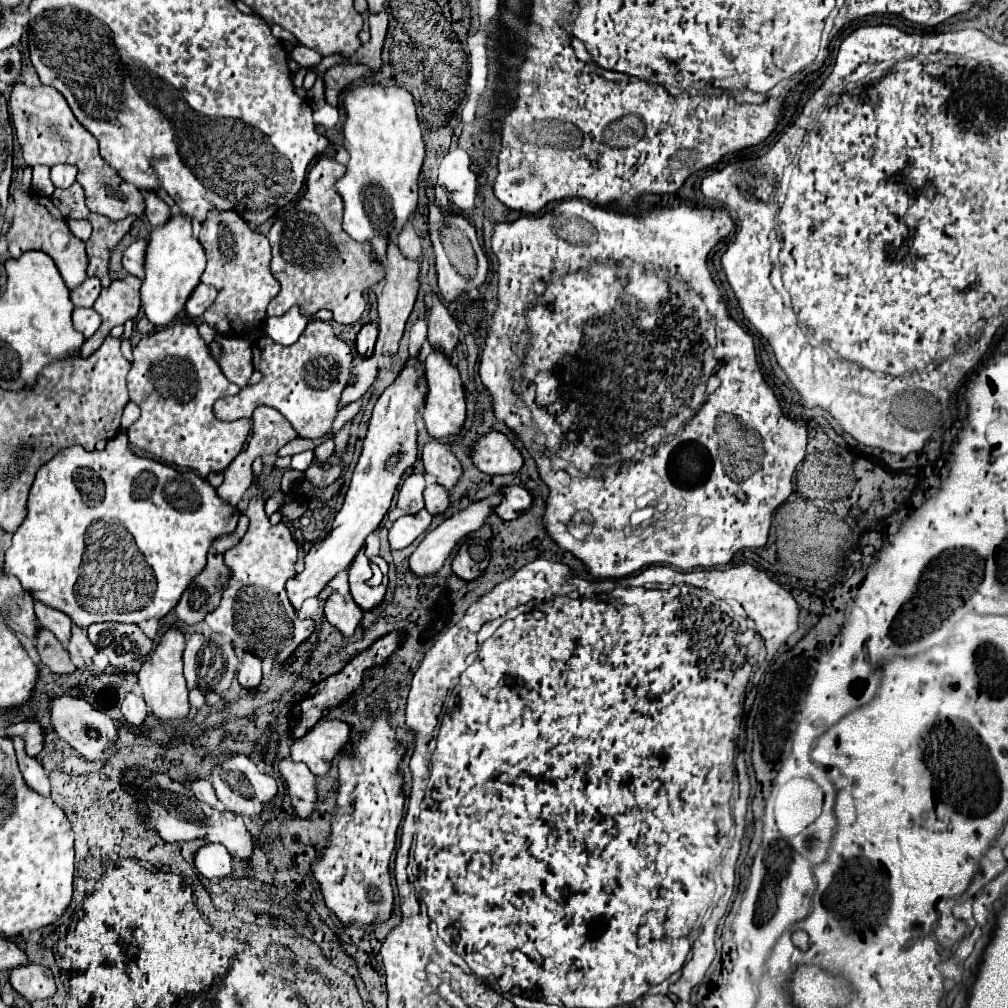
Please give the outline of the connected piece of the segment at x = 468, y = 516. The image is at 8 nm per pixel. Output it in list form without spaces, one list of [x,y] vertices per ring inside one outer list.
[[[495,493],[495,495],[489,495],[487,499],[471,503],[467,509],[463,509],[457,515],[445,519],[437,529],[429,531],[425,535],[425,539],[419,543],[419,547],[413,551],[413,555],[409,557],[409,569],[411,569],[411,573],[415,577],[421,577],[421,579],[437,575],[437,571],[441,571],[443,563],[451,557],[453,549],[461,543],[461,539],[467,539],[469,533],[481,529],[487,523],[487,519],[493,515],[493,507],[497,507],[497,503],[501,503],[501,493]]]

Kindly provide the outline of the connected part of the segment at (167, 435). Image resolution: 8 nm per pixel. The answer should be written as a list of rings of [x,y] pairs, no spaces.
[[[193,323],[169,325],[167,329],[145,335],[143,339],[155,339],[155,341],[137,343],[137,347],[133,349],[133,367],[127,375],[129,397],[141,409],[139,421],[127,429],[131,447],[147,457],[163,461],[165,465],[191,469],[201,477],[207,477],[209,473],[225,471],[231,465],[231,461],[241,453],[247,435],[251,431],[251,419],[221,421],[213,415],[213,403],[217,399],[237,395],[237,391],[241,389],[235,383],[229,383],[229,379],[223,375],[215,359],[209,355],[209,349],[199,337],[197,327]]]

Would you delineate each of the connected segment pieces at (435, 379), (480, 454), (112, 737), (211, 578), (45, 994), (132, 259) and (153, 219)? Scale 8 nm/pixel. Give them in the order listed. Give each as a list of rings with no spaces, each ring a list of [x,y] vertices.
[[[433,351],[425,359],[425,373],[427,373],[427,383],[429,383],[429,393],[427,393],[427,399],[425,399],[423,419],[425,419],[429,435],[435,437],[435,439],[459,435],[459,431],[463,429],[465,419],[467,419],[467,403],[465,403],[463,383],[461,383],[457,367],[453,367],[453,363],[447,357]]]
[[[493,431],[477,441],[473,463],[487,475],[507,475],[523,467],[523,455],[511,437]]]
[[[69,695],[51,701],[51,725],[61,739],[65,739],[73,749],[77,749],[89,761],[101,761],[105,751],[109,753],[111,749],[115,749],[115,743],[119,739],[117,725],[113,723],[113,719],[109,719],[103,711],[93,709],[85,699]]]
[[[215,549],[207,555],[207,567],[201,575],[193,579],[193,583],[187,587],[185,595],[175,607],[177,617],[187,623],[195,625],[205,619],[209,611],[215,611],[221,603],[221,591],[225,589],[225,583],[229,583],[229,567],[223,561],[223,555]]]
[[[35,963],[13,969],[9,981],[11,981],[13,989],[27,1001],[49,999],[55,995],[55,979],[53,979],[51,971],[47,967],[35,965]]]
[[[137,239],[123,253],[123,267],[139,279],[145,277],[143,273],[145,271],[145,245],[147,245],[147,239]]]
[[[147,191],[145,193],[145,215],[147,215],[147,221],[153,225],[153,227],[159,227],[159,225],[165,225],[171,217],[173,217],[173,211],[167,203],[163,203],[153,191]]]

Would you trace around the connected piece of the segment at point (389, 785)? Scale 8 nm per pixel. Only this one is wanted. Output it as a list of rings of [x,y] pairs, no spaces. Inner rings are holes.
[[[377,715],[375,723],[367,727],[355,747],[353,755],[339,761],[339,795],[337,809],[331,819],[331,845],[323,851],[317,865],[311,867],[315,879],[321,883],[321,891],[327,907],[345,923],[367,925],[377,919],[387,919],[393,911],[393,887],[389,875],[389,859],[395,849],[397,829],[403,819],[403,779],[399,775],[399,759],[403,749],[395,741],[395,733],[387,715]]]

